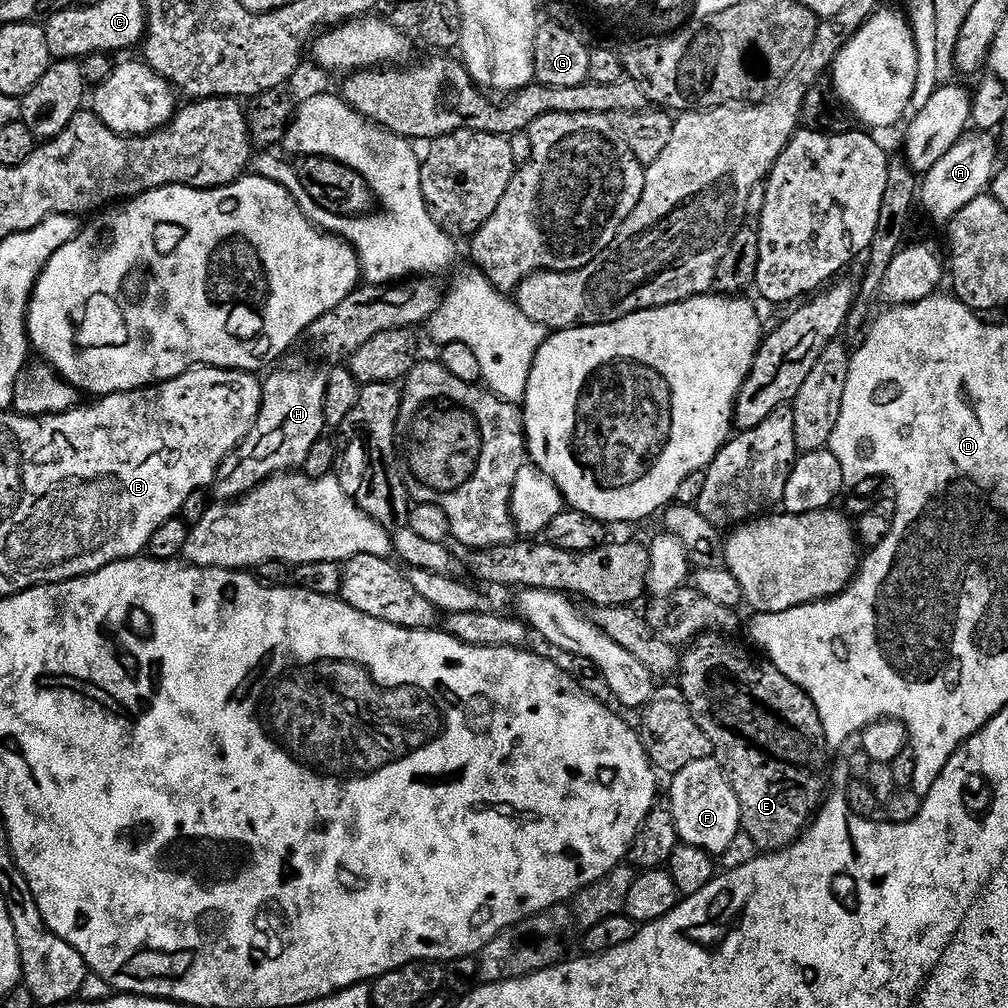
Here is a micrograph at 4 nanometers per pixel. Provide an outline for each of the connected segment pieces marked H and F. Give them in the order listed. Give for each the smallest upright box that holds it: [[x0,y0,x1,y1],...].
[[210,368,327,502],[668,758,742,858]]

